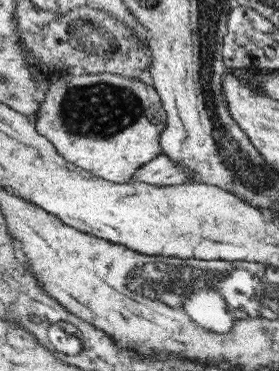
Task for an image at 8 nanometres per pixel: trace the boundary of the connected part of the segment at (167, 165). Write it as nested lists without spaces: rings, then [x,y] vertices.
[[[162,153],[155,160],[144,164],[132,181],[160,186],[182,185],[189,181],[190,176],[191,171],[180,167],[169,155]]]

